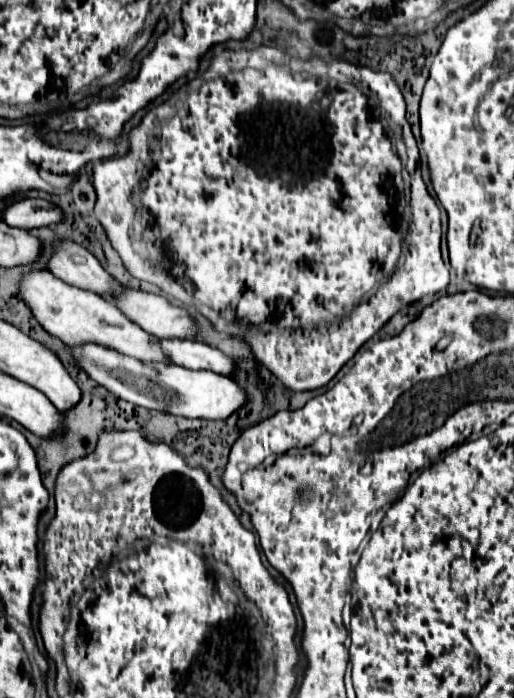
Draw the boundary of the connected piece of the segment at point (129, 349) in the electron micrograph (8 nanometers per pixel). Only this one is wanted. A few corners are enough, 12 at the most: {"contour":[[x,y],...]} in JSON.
{"contour":[[30,270],[18,294],[64,344],[168,362],[102,296]]}

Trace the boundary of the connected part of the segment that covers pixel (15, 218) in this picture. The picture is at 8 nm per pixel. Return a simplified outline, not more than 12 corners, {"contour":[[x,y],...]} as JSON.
{"contour":[[40,198],[10,202],[2,220],[32,230],[62,220],[62,212]]}

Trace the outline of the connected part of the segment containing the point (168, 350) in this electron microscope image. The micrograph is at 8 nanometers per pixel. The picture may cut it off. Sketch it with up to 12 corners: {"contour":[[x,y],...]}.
{"contour":[[198,340],[158,346],[174,364],[230,376],[230,360]]}

